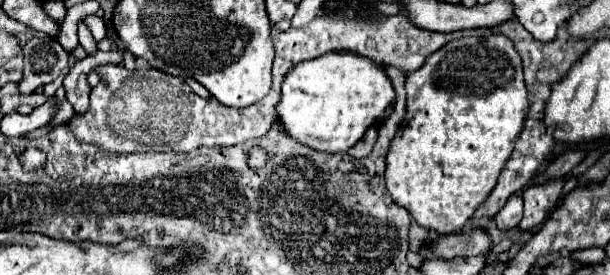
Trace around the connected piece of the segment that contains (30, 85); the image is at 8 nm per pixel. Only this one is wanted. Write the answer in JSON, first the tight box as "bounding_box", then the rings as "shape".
{"bounding_box":[18,38,68,96],"shape":[[[30,38],[24,44],[24,78],[18,84],[22,96],[34,94],[40,86],[56,80],[68,66],[68,52],[56,40]]]}

